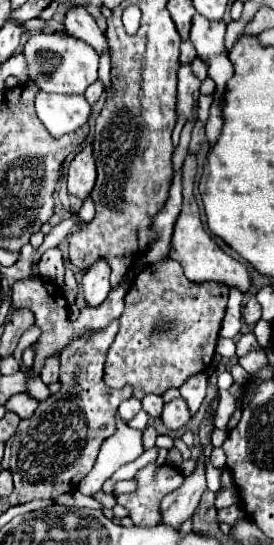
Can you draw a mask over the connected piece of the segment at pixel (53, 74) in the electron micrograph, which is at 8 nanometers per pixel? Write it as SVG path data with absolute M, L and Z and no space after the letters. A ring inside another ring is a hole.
M41 32L29 38L29 42L23 48L23 54L29 62L29 76L33 82L39 84L43 92L57 92L57 94L85 94L87 86L97 82L97 70L99 70L99 54L85 44L83 40L75 36L63 36L55 32ZM39 54L53 54L59 58L57 66L49 70L47 74L39 68Z

